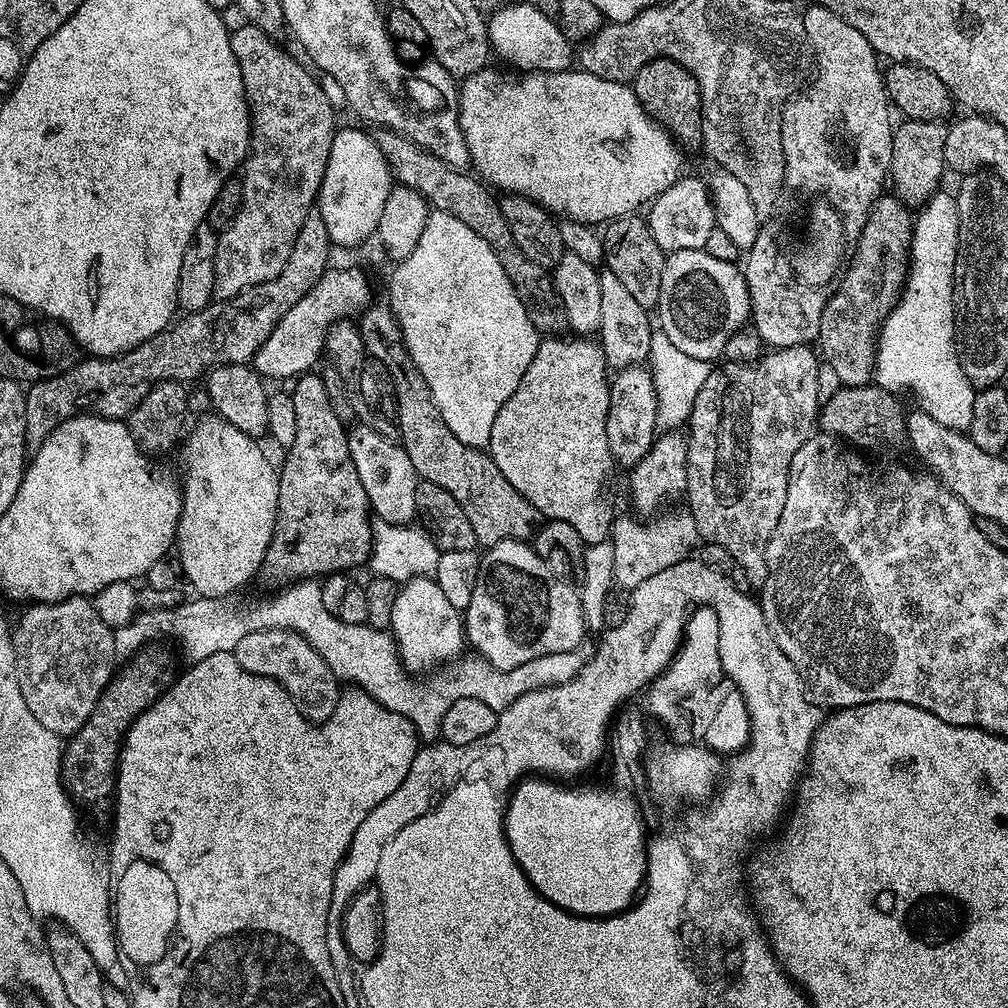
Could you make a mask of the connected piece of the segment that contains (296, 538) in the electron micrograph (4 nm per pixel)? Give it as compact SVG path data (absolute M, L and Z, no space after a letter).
M315 371L305 372L303 376L295 377L291 385L290 395L294 402L294 414L298 414L298 427L294 436L294 442L286 450L288 456L278 468L280 481L278 482L278 510L276 511L276 521L274 522L274 534L270 546L266 550L266 558L262 569L263 575L268 575L272 580L284 580L280 582L299 582L309 578L323 578L329 572L344 572L348 568L356 568L359 564L367 565L372 554L372 530L374 527L374 513L368 507L366 489L362 487L362 478L358 478L358 470L354 470L354 458L350 458L350 446L348 445L348 432L344 424L340 421L340 416L336 413L337 405L326 394L326 382L320 374Z

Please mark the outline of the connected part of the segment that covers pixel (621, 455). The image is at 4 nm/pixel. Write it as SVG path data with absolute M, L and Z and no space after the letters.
M635 364L621 368L610 380L610 406L606 418L606 442L610 442L610 454L617 465L631 470L652 448L658 437L658 398L652 373L647 367Z

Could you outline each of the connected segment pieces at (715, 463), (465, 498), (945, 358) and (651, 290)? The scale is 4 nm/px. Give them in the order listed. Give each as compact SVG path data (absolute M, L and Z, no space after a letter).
M799 344L769 351L755 362L724 362L721 365L721 368L713 367L710 378L706 378L702 390L698 390L698 398L692 407L692 418L686 425L686 508L696 523L697 537L704 544L717 544L730 550L734 562L742 566L749 585L759 590L764 587L764 579L768 576L768 539L774 534L774 526L778 526L778 518L782 518L782 506L786 506L790 462L794 462L794 454L802 450L818 424L822 407L822 364L809 345Z
M383 303L369 304L358 317L358 327L365 353L390 370L398 402L394 417L398 443L406 450L410 462L414 462L417 477L434 482L434 486L442 486L442 490L450 490L450 494L454 494L458 506L466 510L470 526L474 526L477 545L491 546L507 540L527 541L535 537L536 529L542 523L539 510L526 502L526 498L522 498L522 494L518 494L510 482L506 482L502 470L494 466L492 457L485 449L466 446L466 442L454 438L450 426L442 422L438 406L434 406L426 378L422 378L414 358L408 353L402 326L392 313L391 303Z
M940 192L915 213L904 291L880 325L874 380L887 392L900 394L908 387L920 403L919 411L947 428L967 430L977 389L962 370L956 343L956 307L950 289L955 265L956 201L946 200Z
M640 214L620 216L603 229L602 239L604 242L603 263L606 265L607 271L612 272L614 278L618 278L618 282L622 282L622 286L626 286L626 291L638 301L638 306L649 310L655 309L660 303L662 270L664 269L666 254L662 250L662 246L658 246L658 242L654 240L654 234L650 232L647 219Z

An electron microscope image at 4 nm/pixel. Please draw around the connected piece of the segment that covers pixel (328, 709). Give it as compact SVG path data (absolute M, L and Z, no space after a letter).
M288 628L251 632L242 638L242 642L238 642L234 655L242 670L278 681L296 703L296 709L312 723L322 724L334 714L340 701L341 681L336 679L330 666L326 666L322 654L318 654L318 650L314 650L314 646L310 646L310 642L298 633Z

